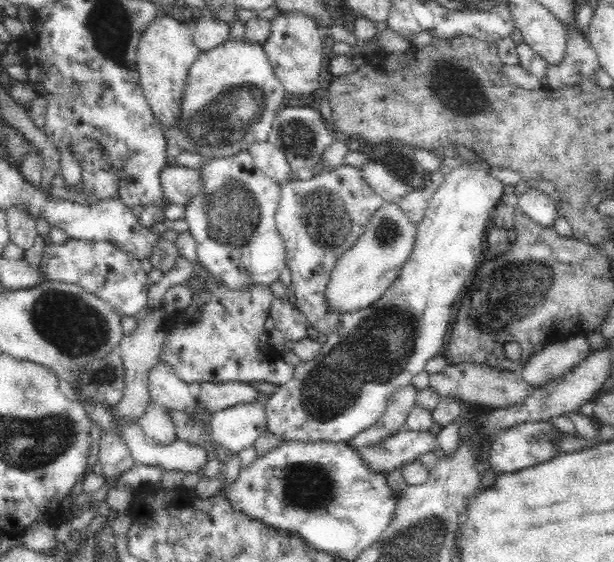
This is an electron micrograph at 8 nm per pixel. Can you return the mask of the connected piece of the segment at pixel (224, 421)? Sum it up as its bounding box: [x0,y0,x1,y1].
[204,403,268,453]

